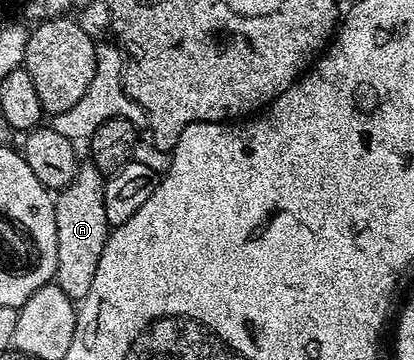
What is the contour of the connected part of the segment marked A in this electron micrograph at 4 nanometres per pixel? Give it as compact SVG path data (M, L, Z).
M85 160L77 167L77 174L64 189L56 195L55 240L57 241L56 286L67 297L80 300L91 292L91 280L95 280L95 268L99 268L99 256L103 256L103 244L109 239L110 225L107 208L103 208L105 178Z

